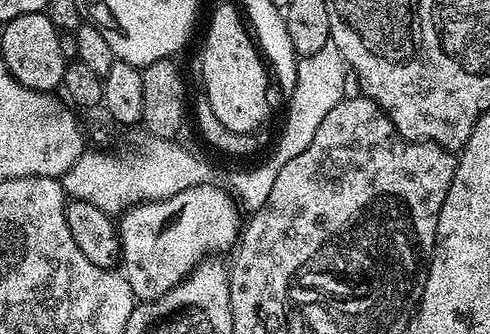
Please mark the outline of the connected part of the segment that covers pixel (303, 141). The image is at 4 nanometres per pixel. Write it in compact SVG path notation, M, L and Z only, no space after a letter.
M332 43L325 45L323 51L315 51L315 55L307 55L297 62L297 78L295 79L295 91L287 99L289 114L285 117L285 126L281 129L281 138L273 149L273 154L262 165L249 169L246 173L237 173L230 179L227 189L239 202L240 208L252 211L263 207L267 203L267 195L271 195L271 187L279 171L283 171L285 164L295 159L299 151L307 151L311 139L315 139L315 131L319 131L319 123L323 123L327 111L335 107L342 99L344 75L347 66L339 47Z

